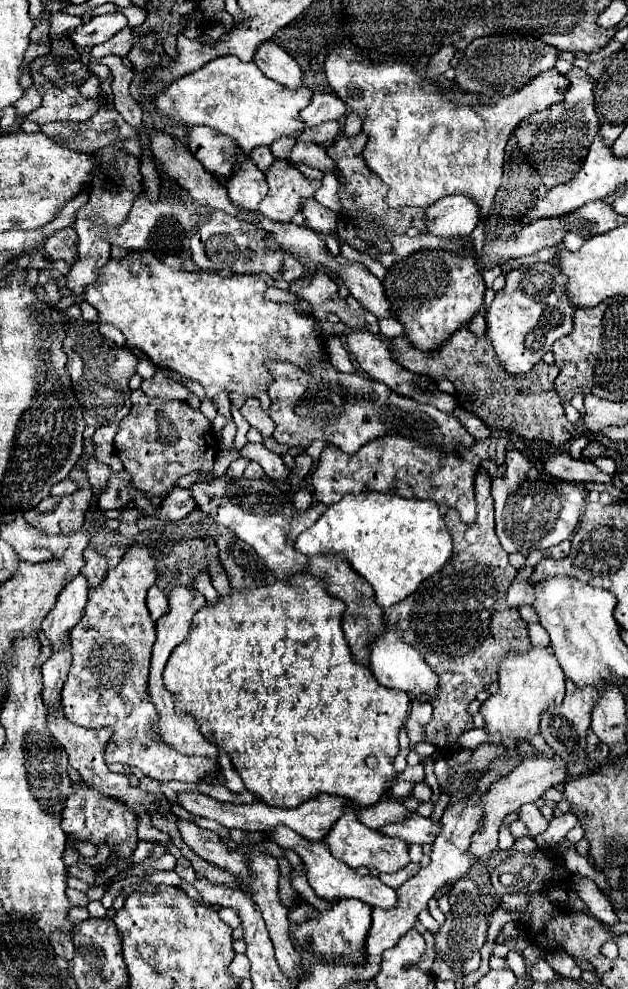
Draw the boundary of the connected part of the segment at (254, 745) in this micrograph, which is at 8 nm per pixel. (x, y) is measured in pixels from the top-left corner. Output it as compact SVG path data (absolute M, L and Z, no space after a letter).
M295 574L287 580L275 580L271 586L257 586L249 590L231 588L227 596L219 596L215 604L205 604L193 616L189 638L185 638L185 642L177 646L173 656L169 656L169 664L165 666L163 682L165 682L165 688L169 688L169 692L175 694L177 712L191 714L197 720L201 734L207 740L219 742L229 752L231 762L237 766L237 772L245 782L245 788L255 792L269 806L293 808L319 794L337 794L341 798L353 800L355 806L365 808L365 806L377 804L385 794L389 782L397 776L397 772L393 770L393 760L399 754L397 734L409 716L411 700L405 692L389 690L377 684L371 670L365 664L359 664L353 660L351 648L341 630L343 612L345 612L345 604L327 592L327 584L321 578L311 574Z

